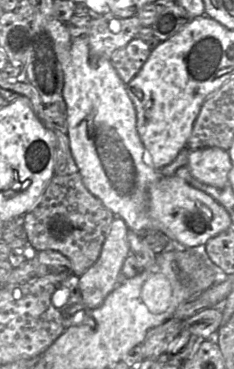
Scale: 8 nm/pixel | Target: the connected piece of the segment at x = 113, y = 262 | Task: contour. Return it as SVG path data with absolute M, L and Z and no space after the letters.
M114 216L97 261L79 276L82 303L87 308L100 306L118 285L117 278L129 254L128 232L124 220Z

